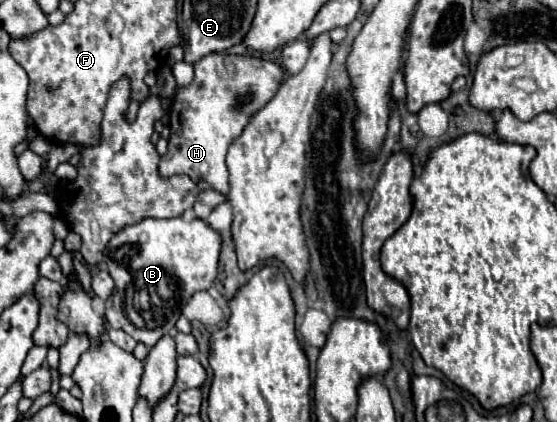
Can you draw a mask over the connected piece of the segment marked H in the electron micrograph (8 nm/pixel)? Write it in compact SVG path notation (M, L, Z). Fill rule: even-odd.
M209 54L197 60L195 64L195 78L191 84L181 86L169 108L169 150L165 156L161 156L159 164L159 174L163 178L175 176L175 174L187 174L193 182L205 180L211 184L213 190L221 192L223 196L229 194L229 172L225 166L225 156L227 148L231 146L237 136L245 130L245 124L275 96L279 84L283 80L283 70L279 64L271 60L263 60L257 56L243 56L243 54Z

